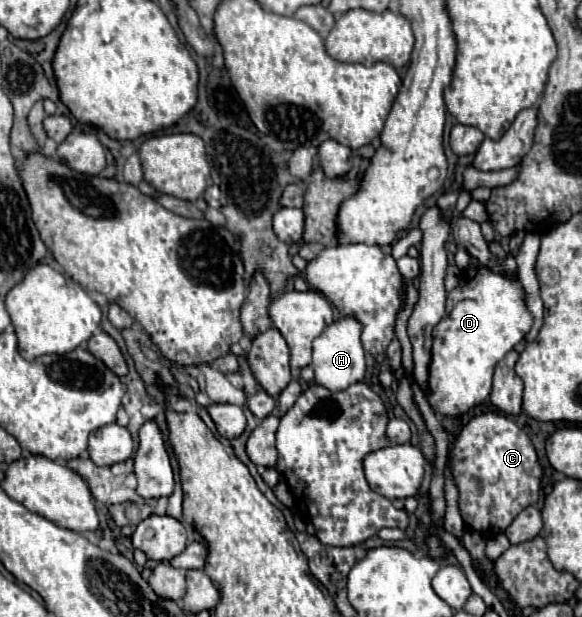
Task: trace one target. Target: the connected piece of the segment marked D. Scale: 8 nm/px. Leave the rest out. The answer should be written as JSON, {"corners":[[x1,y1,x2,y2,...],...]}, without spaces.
{"corners":[[471,258,469,268,463,272,459,286,447,294,445,318,433,330,433,358,429,366,429,404,433,410,445,416,459,416,471,410,473,406,485,402,491,392,491,378,495,364,523,340,533,324,533,316,527,310,527,294,519,278,507,278,493,272,489,266,483,266,477,258]]}

